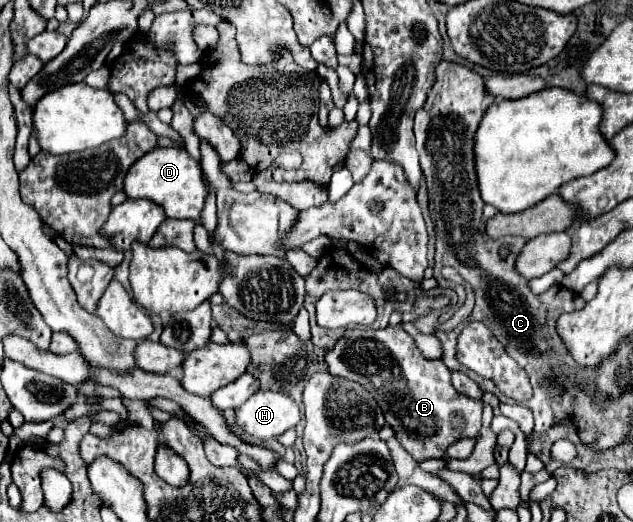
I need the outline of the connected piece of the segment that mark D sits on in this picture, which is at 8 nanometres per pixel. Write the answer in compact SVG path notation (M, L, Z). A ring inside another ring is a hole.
M167 147L167 149L153 149L141 159L137 159L123 183L123 193L129 199L149 199L163 207L165 217L169 219L193 219L201 217L201 209L207 197L207 189L203 185L203 171L199 161L195 161L185 149L181 147Z

